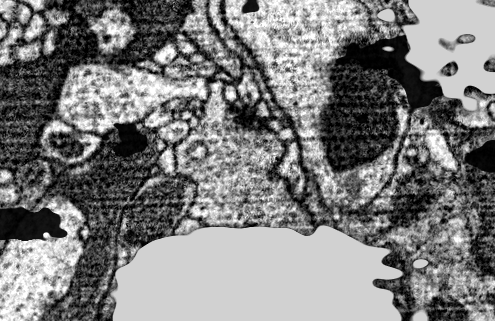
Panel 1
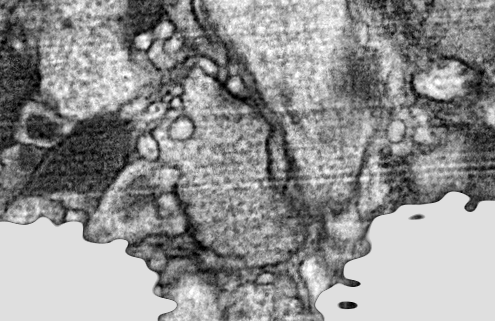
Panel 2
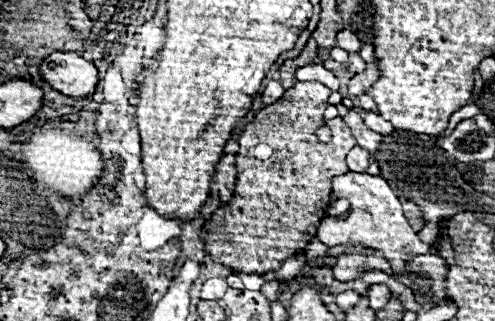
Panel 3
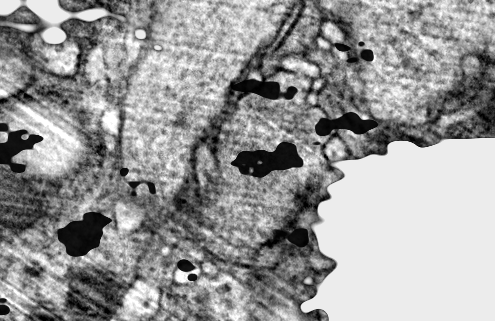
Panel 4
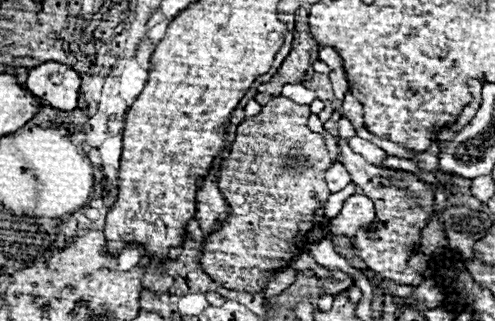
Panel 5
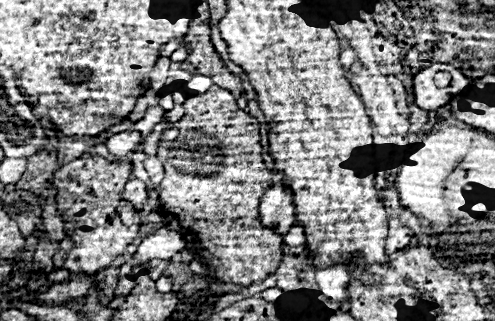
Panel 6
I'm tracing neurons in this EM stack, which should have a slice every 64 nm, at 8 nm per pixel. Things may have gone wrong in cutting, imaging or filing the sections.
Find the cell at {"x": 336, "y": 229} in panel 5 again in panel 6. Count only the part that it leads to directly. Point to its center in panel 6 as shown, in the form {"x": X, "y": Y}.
{"x": 136, "y": 192}

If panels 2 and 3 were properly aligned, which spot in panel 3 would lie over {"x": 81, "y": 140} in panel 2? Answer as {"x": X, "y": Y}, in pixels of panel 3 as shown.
{"x": 424, "y": 153}

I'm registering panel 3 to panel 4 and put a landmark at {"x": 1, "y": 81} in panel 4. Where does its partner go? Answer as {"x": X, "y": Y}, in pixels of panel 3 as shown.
{"x": 20, "y": 104}

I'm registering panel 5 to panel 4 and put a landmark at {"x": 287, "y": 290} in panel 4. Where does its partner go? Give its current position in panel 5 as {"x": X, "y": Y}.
{"x": 292, "y": 316}

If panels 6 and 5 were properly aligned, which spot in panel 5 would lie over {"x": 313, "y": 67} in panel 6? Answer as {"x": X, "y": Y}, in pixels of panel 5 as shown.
{"x": 185, "y": 72}

